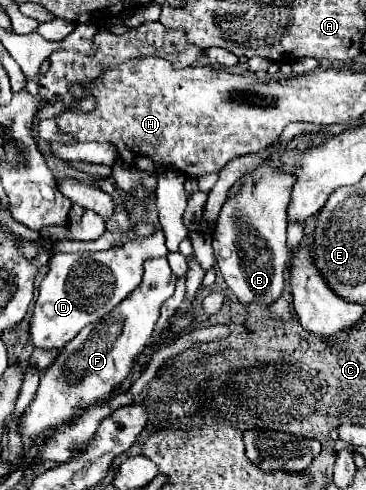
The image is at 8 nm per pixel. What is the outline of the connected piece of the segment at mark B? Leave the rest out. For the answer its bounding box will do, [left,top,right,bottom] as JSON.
[215,151,291,303]

